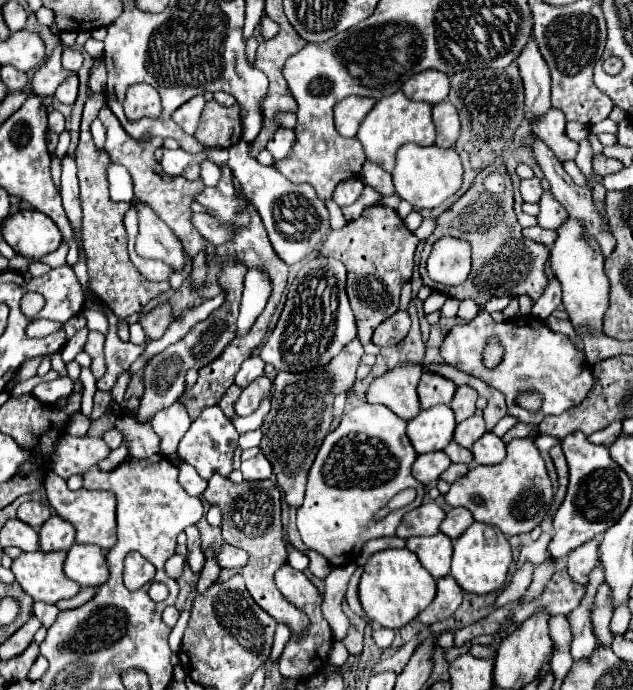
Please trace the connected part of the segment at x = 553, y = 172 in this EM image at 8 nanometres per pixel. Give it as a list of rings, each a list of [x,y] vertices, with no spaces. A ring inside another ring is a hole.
[[[536,140],[536,142],[532,144],[532,152],[534,152],[536,162],[540,164],[540,168],[542,168],[544,176],[546,176],[546,180],[550,182],[552,196],[554,196],[554,198],[556,198],[556,200],[566,208],[568,216],[572,216],[572,218],[580,220],[580,224],[584,226],[586,234],[588,234],[590,238],[596,238],[596,242],[600,244],[600,252],[604,254],[604,258],[608,258],[608,256],[612,254],[612,250],[614,250],[616,242],[614,242],[614,236],[612,236],[608,230],[604,230],[604,222],[602,222],[600,214],[596,214],[596,208],[594,208],[594,204],[592,204],[592,192],[590,192],[588,188],[582,188],[582,186],[576,186],[576,184],[574,184],[574,180],[572,180],[572,178],[562,170],[560,160],[552,154],[552,150],[550,150],[544,142]]]

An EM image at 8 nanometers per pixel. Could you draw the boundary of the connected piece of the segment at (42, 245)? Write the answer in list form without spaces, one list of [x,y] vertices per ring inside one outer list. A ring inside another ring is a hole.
[[[18,210],[8,216],[2,222],[2,238],[26,258],[42,258],[62,242],[58,226],[38,210]]]

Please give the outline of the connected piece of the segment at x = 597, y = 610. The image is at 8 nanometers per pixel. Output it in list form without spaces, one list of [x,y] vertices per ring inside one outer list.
[[[602,584],[596,590],[596,598],[592,604],[592,628],[598,638],[598,646],[612,646],[612,632],[610,632],[610,618],[612,618],[612,606],[608,598],[608,586]]]

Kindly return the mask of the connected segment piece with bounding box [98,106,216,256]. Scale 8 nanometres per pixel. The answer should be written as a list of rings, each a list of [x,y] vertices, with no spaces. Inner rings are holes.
[[[104,106],[98,114],[98,118],[102,120],[102,124],[106,126],[108,130],[108,138],[106,138],[106,152],[110,154],[110,158],[122,166],[126,166],[126,170],[130,172],[132,180],[134,180],[134,194],[148,206],[152,206],[152,210],[158,214],[160,220],[164,220],[170,230],[182,240],[182,242],[190,242],[190,246],[184,246],[184,250],[190,254],[190,256],[196,256],[196,252],[204,250],[210,255],[216,254],[216,247],[212,244],[208,244],[200,232],[190,224],[190,216],[192,216],[192,210],[190,210],[190,204],[194,200],[194,196],[204,188],[204,182],[202,180],[196,180],[196,182],[188,182],[186,178],[182,176],[170,176],[165,172],[162,172],[162,166],[156,164],[154,160],[154,150],[160,146],[160,138],[154,138],[152,142],[136,142],[132,136],[128,136],[128,132],[120,126],[118,118],[112,114],[112,110],[108,106]]]

